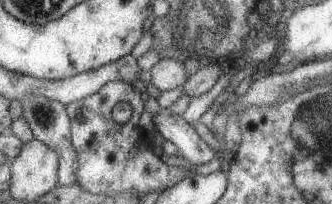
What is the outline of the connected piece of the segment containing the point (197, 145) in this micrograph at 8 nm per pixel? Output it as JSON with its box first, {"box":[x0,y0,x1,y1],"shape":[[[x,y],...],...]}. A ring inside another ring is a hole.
{"box":[151,107,213,166],"shape":[[[160,107],[156,114],[151,114],[155,130],[172,144],[177,146],[181,156],[191,165],[198,166],[212,159],[213,151],[196,133],[196,129],[182,115],[172,109]]]}

